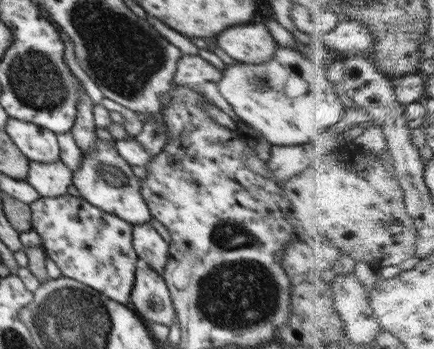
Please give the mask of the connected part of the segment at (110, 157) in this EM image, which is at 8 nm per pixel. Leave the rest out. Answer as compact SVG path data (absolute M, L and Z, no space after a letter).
M95 138L95 146L91 152L81 152L81 164L73 173L73 184L81 198L87 200L103 212L109 212L129 224L143 224L152 220L150 210L141 194L140 178L133 173L129 164L109 140L103 142Z

